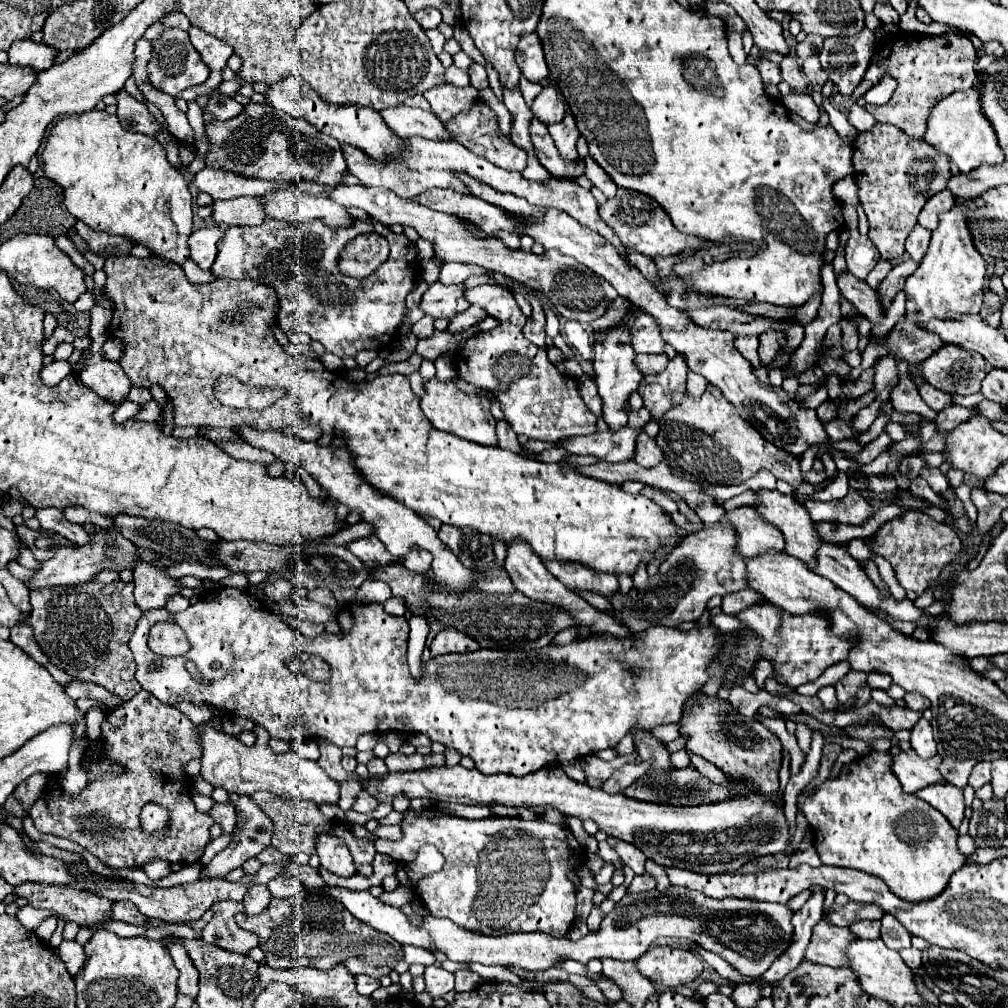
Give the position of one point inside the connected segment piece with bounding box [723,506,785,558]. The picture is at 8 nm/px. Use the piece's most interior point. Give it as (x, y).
(756, 536)

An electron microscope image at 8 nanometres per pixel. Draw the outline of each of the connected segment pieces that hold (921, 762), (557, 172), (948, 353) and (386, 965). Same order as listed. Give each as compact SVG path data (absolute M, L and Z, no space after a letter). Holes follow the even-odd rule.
M907 750L893 758L893 772L899 778L903 790L915 794L931 784L947 782L939 770L941 762L943 758L939 754L933 758L921 758L915 750Z
M533 118L531 122L531 140L535 146L535 154L539 158L539 162L551 172L551 176L557 178L567 178L567 180L575 180L577 176L583 174L583 160L565 160L555 142L551 140L551 134L547 130L545 124L541 124L539 120Z
M947 344L919 364L919 374L947 394L975 394L985 376L985 360L979 354L963 354L957 344Z
M297 894L287 900L271 900L257 916L237 914L237 924L259 936L259 946L271 968L315 966L319 970L329 970L343 964L353 976L369 974L373 978L381 978L403 960L401 944L395 944L395 940L383 932L375 932L369 924L355 920L355 916L345 908L339 908L333 900L327 900L327 896ZM311 914L327 914L327 918L315 922Z

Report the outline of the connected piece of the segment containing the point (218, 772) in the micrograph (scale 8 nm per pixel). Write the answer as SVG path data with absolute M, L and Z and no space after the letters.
M209 724L199 726L203 740L203 758L201 758L201 776L213 784L225 788L229 794L251 796L259 790L267 790L279 798L299 798L311 800L315 804L337 804L339 800L339 782L331 780L323 768L307 758L299 758L293 750L285 754L273 754L269 748L269 734L265 728L255 726L257 746L247 748L235 736L217 732Z

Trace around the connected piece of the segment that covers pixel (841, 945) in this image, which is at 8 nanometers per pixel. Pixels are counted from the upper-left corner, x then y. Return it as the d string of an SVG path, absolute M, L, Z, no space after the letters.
M819 922L813 928L813 938L811 938L811 944L805 952L805 958L809 962L833 966L833 968L849 966L847 948L855 940L859 940L859 938L855 938L849 928L829 926L829 924Z

